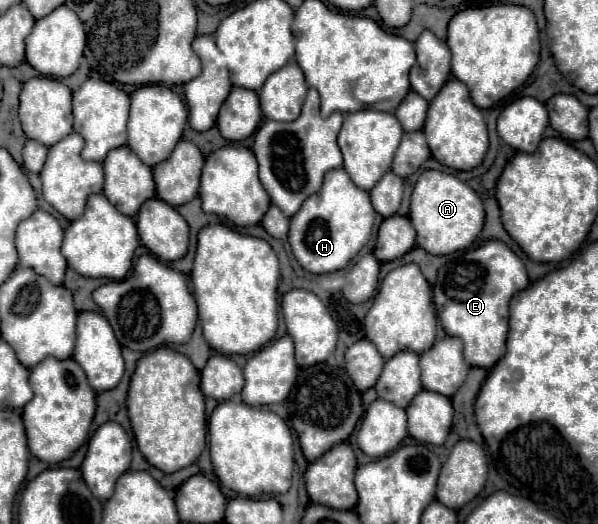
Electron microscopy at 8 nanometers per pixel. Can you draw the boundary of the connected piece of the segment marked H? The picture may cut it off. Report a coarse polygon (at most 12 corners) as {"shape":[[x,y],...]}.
{"shape":[[343,169],[289,221],[309,273],[345,269],[373,233],[369,193]]}

